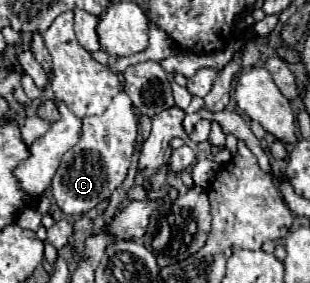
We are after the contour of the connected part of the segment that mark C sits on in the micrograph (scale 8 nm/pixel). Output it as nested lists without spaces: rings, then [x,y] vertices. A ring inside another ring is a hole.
[[[119,92],[103,114],[87,116],[81,120],[81,124],[83,128],[79,142],[75,144],[75,148],[63,154],[61,166],[57,168],[51,182],[51,194],[57,206],[67,216],[83,214],[111,196],[111,192],[123,182],[129,170],[137,140],[137,120],[133,114],[133,104],[125,92]]]

